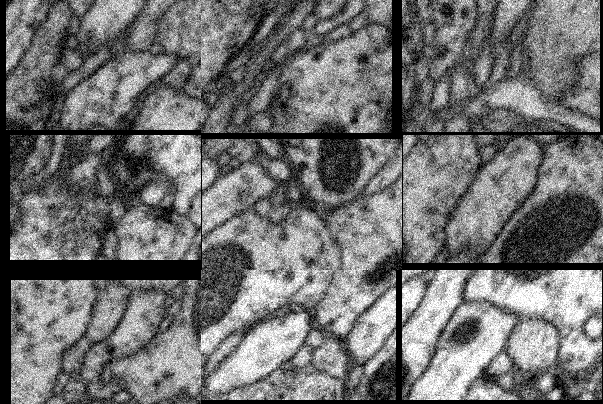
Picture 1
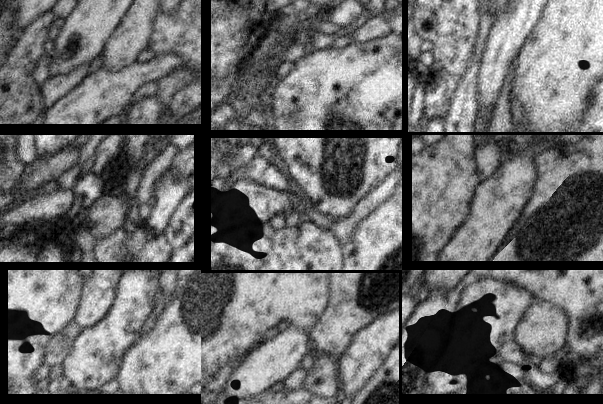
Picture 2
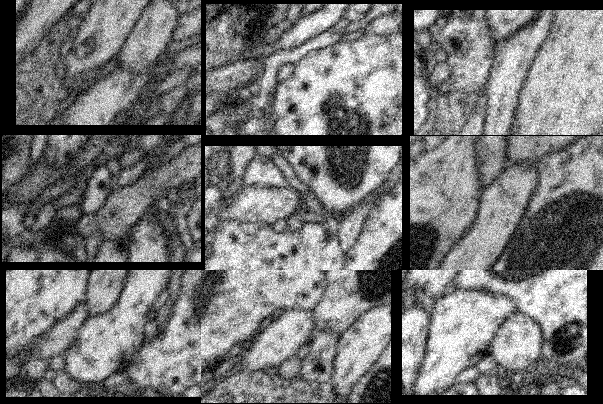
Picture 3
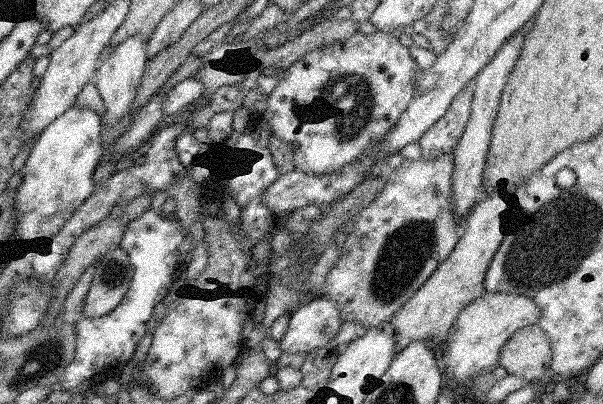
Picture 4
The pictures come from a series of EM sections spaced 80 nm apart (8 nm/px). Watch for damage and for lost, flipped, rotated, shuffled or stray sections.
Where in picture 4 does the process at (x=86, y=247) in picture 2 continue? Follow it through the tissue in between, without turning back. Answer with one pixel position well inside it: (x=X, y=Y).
(x=113, y=274)

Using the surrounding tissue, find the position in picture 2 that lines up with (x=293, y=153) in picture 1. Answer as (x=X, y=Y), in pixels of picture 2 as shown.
(x=294, y=163)

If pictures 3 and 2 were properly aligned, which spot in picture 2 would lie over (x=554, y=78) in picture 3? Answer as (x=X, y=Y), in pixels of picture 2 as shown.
(x=540, y=77)

